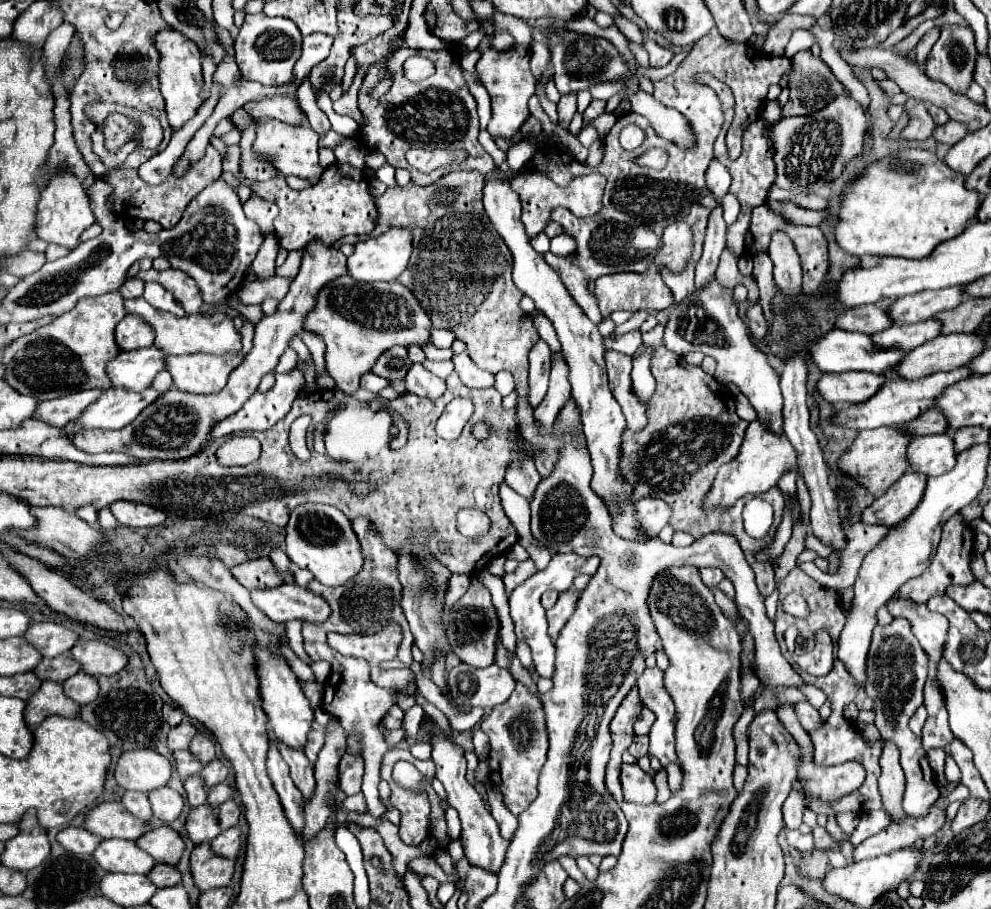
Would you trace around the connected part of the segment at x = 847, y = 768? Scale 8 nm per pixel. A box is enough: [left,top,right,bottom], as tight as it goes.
[776,703,866,803]

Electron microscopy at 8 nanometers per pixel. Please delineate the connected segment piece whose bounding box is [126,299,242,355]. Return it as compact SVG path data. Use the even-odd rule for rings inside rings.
M128 299L126 311L140 315L144 321L148 321L154 331L156 339L154 343L170 355L190 355L190 353L210 353L210 355L238 355L242 351L242 335L234 329L232 317L226 313L210 313L210 315L184 315L174 317L172 313L154 309L144 299Z

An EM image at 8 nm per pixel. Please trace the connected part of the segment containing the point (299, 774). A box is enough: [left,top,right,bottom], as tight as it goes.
[278,743,316,803]

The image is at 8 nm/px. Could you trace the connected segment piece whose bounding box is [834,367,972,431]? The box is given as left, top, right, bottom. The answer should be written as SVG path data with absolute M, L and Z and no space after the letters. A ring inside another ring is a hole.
M958 367L954 371L948 371L948 373L934 373L934 375L928 375L928 377L922 377L922 379L904 379L904 377L888 377L886 385L882 385L882 389L870 397L870 401L864 401L864 403L858 403L858 405L852 405L850 409L846 411L840 411L838 417L834 419L838 425L844 425L844 427L850 427L850 429L876 429L876 427L884 427L884 425L892 425L892 427L898 427L898 425L904 425L904 423L910 423L914 421L914 417L922 415L926 409L932 409L936 405L936 399L954 383L970 377L972 371L968 367Z

